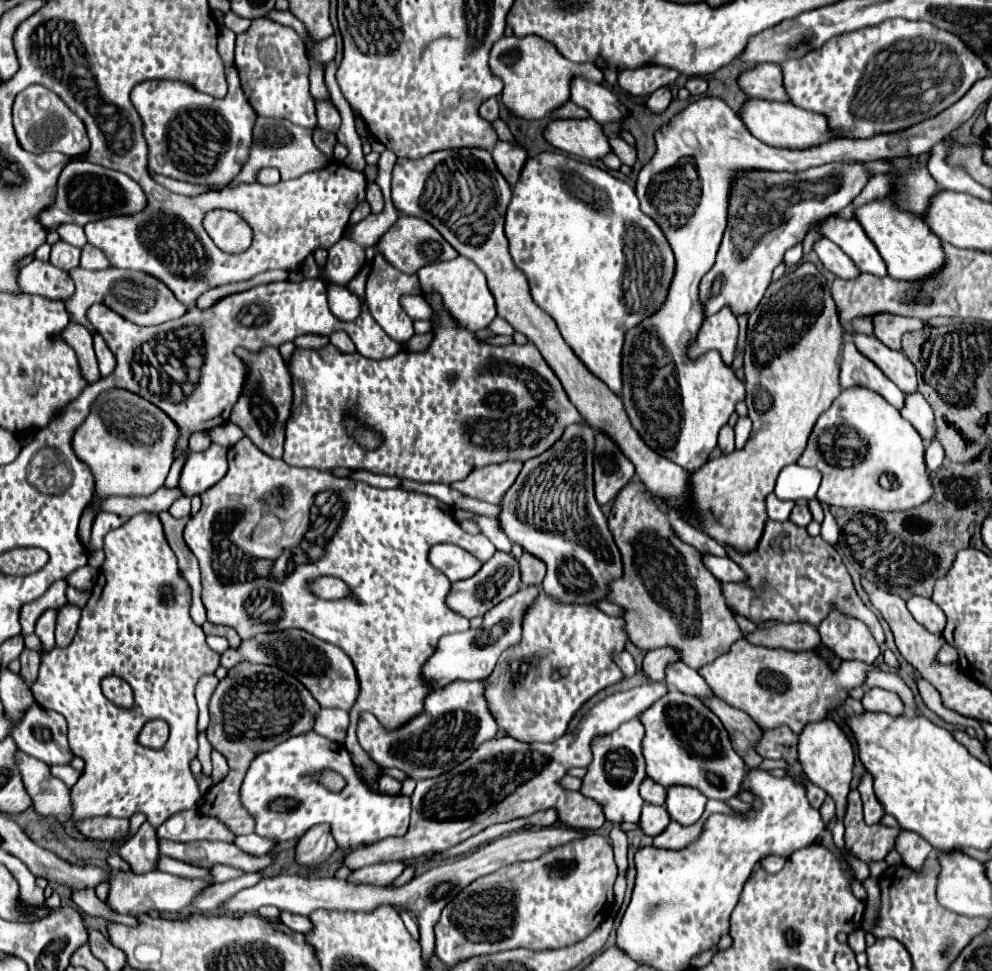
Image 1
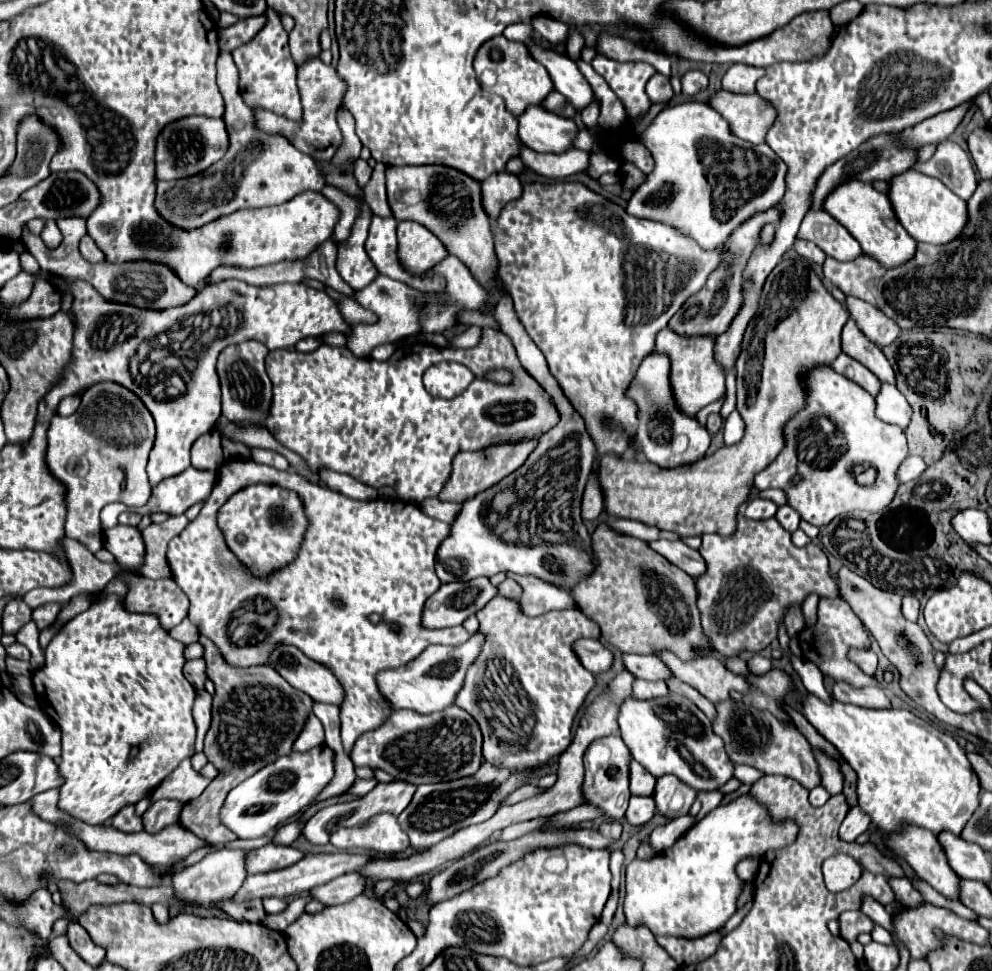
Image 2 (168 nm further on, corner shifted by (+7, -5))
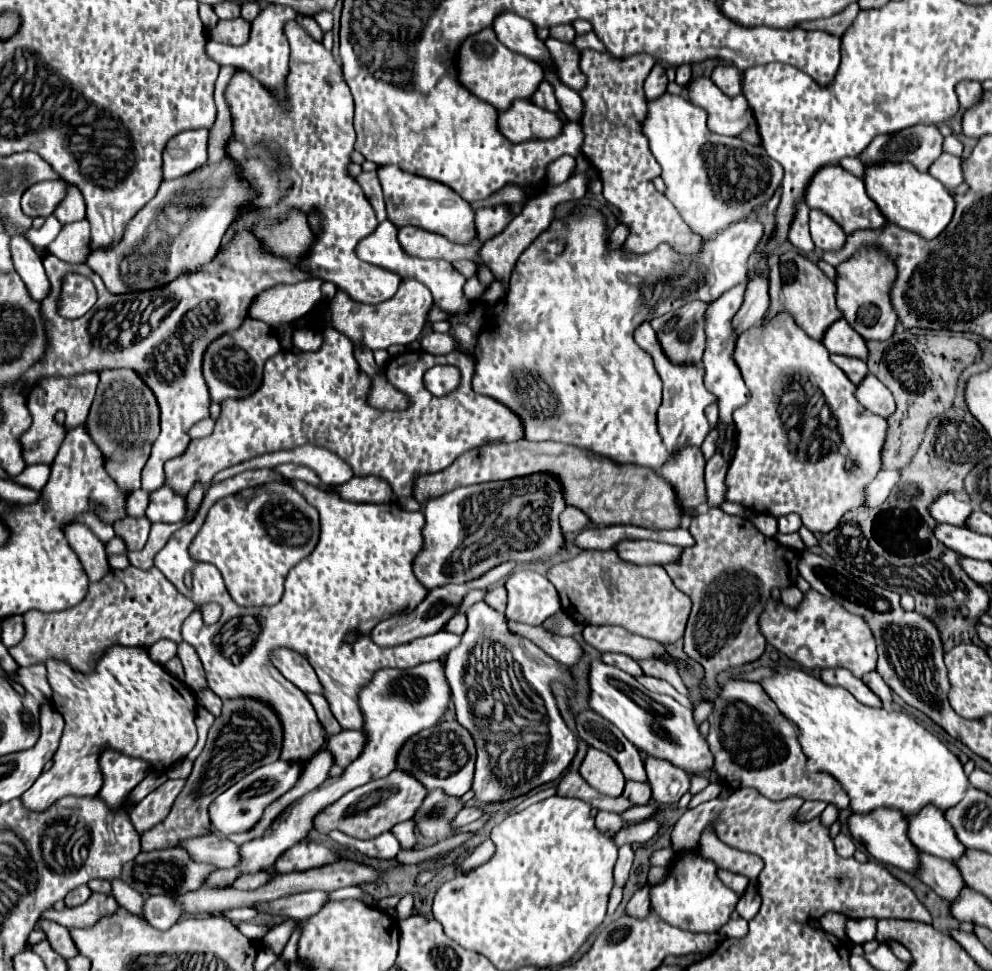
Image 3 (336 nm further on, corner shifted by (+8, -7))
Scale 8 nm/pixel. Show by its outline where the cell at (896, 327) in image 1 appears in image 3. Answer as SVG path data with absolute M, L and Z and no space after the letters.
M861 248L843 264L835 266L837 278L837 308L843 312L843 318L857 330L865 340L887 340L891 338L897 314L891 306L891 288L897 280L897 266L891 256L881 248Z

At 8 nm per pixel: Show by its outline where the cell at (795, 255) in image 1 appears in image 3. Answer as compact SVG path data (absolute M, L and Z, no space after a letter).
M811 210L811 222L809 224L811 224L811 238L813 238L815 246L821 248L823 252L839 250L845 244L847 234L827 214L823 214L819 210Z

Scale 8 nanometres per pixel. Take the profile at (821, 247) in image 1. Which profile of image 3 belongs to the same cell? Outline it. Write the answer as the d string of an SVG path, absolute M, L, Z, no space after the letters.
M799 204L799 212L795 212L795 220L791 222L791 232L787 234L789 242L791 242L797 250L801 250L801 252L805 252L805 254L809 254L809 252L815 248L815 246L813 246L813 240L811 240L811 236L809 236L809 228L807 228L809 212L811 212L811 208L809 208L807 204Z

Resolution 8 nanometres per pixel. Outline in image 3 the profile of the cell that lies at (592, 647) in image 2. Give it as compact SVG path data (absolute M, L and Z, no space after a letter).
M507 620L507 626L509 626L509 632L531 640L545 654L549 654L551 658L555 658L563 666L573 666L581 656L581 648L573 638L551 636L541 626L525 626L525 624L519 624L519 622L513 622L513 620Z

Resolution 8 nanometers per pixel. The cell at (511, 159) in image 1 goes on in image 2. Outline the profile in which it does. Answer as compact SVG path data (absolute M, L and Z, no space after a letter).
M502 170L500 174L492 174L482 182L482 202L492 222L498 218L504 204L520 194L522 194L522 184L518 176L506 170Z

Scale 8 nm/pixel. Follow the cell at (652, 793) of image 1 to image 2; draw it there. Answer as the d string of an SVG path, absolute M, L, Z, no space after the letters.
M632 760L632 768L630 768L630 792L632 794L640 794L640 796L652 796L656 778L652 774L648 774L638 762Z

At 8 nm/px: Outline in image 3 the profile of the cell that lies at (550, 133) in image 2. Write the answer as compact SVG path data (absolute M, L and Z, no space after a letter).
M517 100L511 112L499 112L499 132L511 142L547 140L561 134L563 122L557 114L537 108L531 100Z

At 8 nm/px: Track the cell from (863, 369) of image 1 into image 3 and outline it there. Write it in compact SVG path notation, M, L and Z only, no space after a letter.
M833 354L833 356L831 356L831 362L833 362L833 364L837 364L853 384L859 384L859 382L863 380L863 376L867 376L867 372L869 372L869 370L867 370L865 360L859 360L859 358Z

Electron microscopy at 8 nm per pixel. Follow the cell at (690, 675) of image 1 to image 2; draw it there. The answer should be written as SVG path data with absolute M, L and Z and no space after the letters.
M624 654L624 666L628 672L632 672L636 678L642 678L642 680L668 682L668 678L672 678L672 672L668 672L668 666L664 666L664 662L660 662L660 658L656 656Z

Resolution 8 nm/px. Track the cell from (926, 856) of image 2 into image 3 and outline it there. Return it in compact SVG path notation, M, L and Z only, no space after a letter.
M877 808L875 812L867 812L867 814L853 812L847 818L847 826L849 826L851 836L859 840L875 860L903 868L907 872L913 872L917 868L919 850L907 838L907 818L901 812L895 812L895 808Z

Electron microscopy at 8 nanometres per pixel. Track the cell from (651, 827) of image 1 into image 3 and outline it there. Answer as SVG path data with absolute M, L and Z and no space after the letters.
M627 780L627 782L625 782L623 796L629 798L633 804L641 806L641 804L647 804L647 802L649 802L649 798L651 798L651 788L649 788L647 782L633 782L633 780Z

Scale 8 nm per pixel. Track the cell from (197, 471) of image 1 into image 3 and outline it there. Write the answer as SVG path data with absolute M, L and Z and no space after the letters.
M165 486L155 490L147 506L147 518L151 522L181 522L185 518L185 498Z

